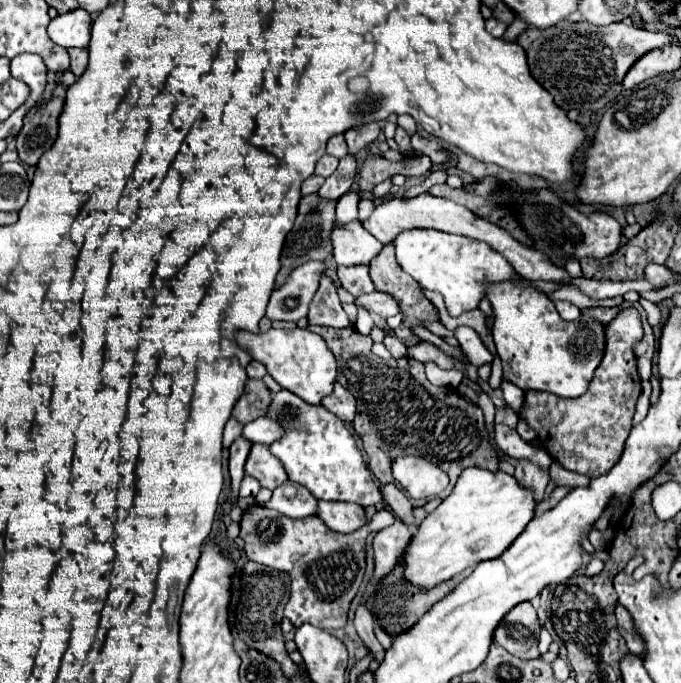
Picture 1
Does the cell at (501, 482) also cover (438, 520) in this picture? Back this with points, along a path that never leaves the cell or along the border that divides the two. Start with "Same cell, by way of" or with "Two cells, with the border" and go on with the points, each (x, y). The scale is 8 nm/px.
Same cell, by way of (469, 506)

